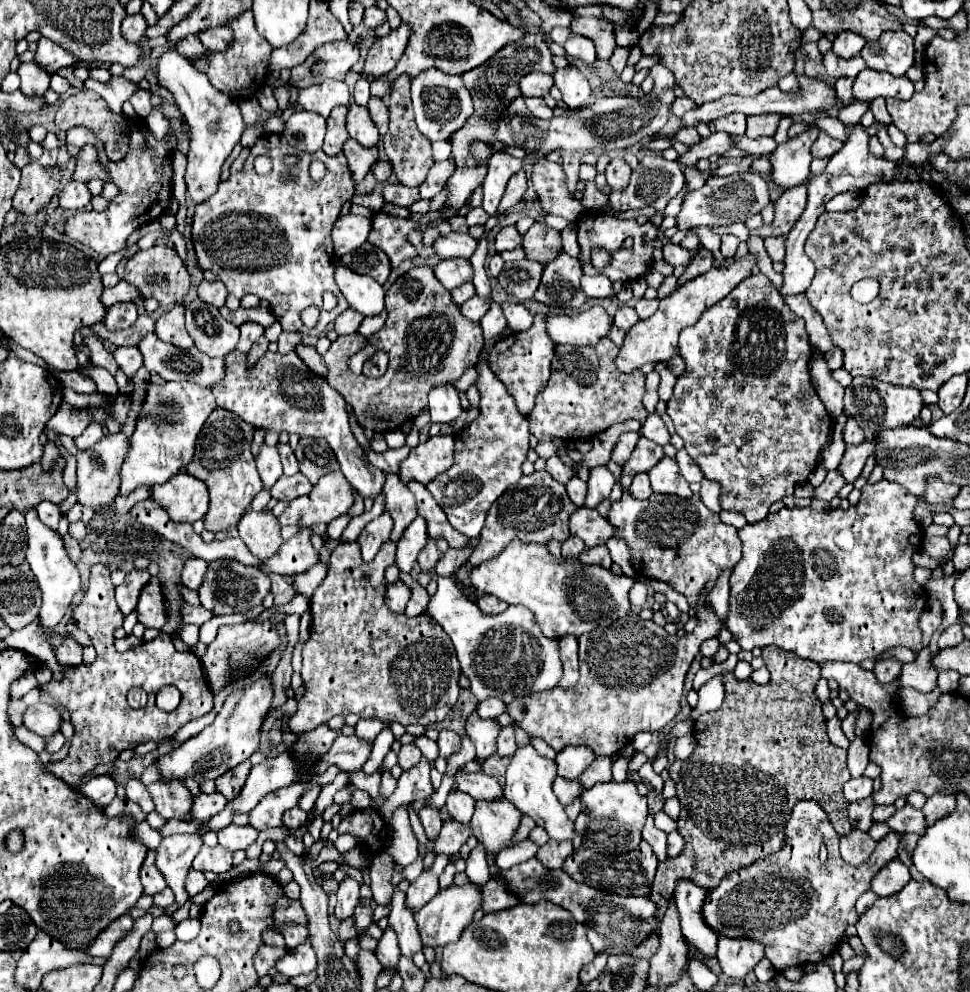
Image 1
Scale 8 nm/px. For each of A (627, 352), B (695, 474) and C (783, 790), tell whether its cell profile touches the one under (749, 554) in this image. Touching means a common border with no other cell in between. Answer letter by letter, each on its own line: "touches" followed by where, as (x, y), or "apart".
A: apart
B: apart
C: touches (791, 652)

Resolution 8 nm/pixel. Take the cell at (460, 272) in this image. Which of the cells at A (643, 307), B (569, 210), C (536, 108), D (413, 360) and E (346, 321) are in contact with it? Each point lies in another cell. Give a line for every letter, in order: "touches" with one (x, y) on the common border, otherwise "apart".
A: apart
B: apart
C: apart
D: touches (440, 282)
E: apart

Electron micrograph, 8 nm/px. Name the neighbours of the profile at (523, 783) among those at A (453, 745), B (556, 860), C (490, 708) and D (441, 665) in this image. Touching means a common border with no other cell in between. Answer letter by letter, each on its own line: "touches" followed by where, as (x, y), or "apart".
A: apart
B: touches (564, 841)
C: apart
D: apart

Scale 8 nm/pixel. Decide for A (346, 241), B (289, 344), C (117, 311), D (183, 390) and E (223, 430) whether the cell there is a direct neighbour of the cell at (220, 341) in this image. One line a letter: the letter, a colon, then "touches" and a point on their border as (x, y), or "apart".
A: apart
B: apart
C: apart
D: apart
E: apart

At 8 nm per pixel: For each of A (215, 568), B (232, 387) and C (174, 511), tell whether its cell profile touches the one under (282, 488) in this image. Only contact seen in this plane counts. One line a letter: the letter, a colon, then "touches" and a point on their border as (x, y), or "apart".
A: apart
B: apart
C: apart

